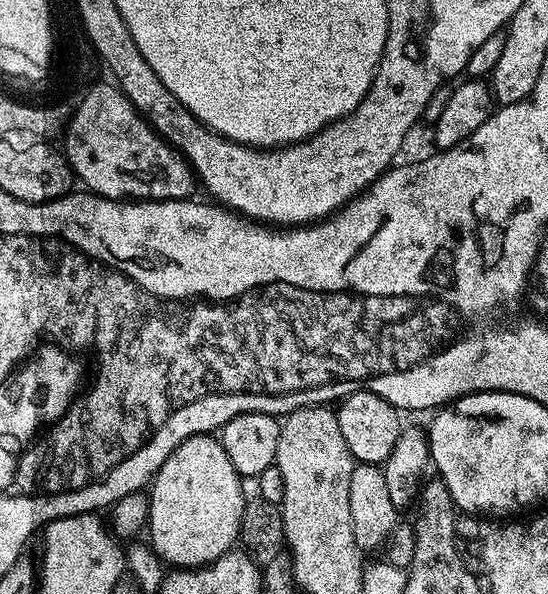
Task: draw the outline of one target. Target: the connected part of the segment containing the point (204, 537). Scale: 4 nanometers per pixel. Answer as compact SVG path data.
M212 434L187 438L164 461L150 483L146 530L152 533L151 547L169 567L206 566L237 545L246 501L240 482L242 476Z

